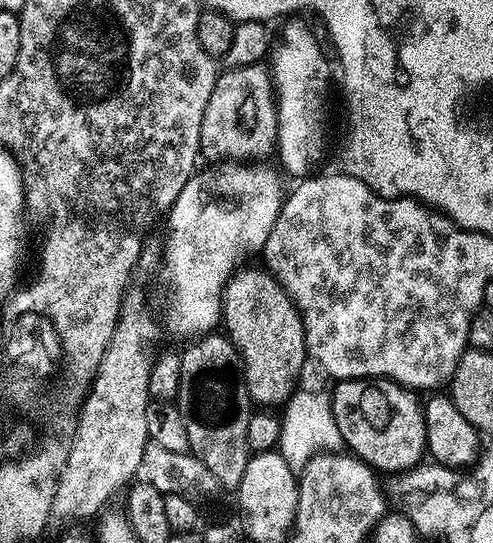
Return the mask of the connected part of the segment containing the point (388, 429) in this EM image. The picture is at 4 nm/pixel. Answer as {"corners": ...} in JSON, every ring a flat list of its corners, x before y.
{"corners":[[383,378,341,380,335,386,337,388,330,392,332,421,338,426,341,441,353,457,359,458,373,470,381,468,384,474,406,472,425,459,428,446,426,422,424,421,424,409,421,401,416,401,415,391,405,388,403,384,397,384,394,380]]}

